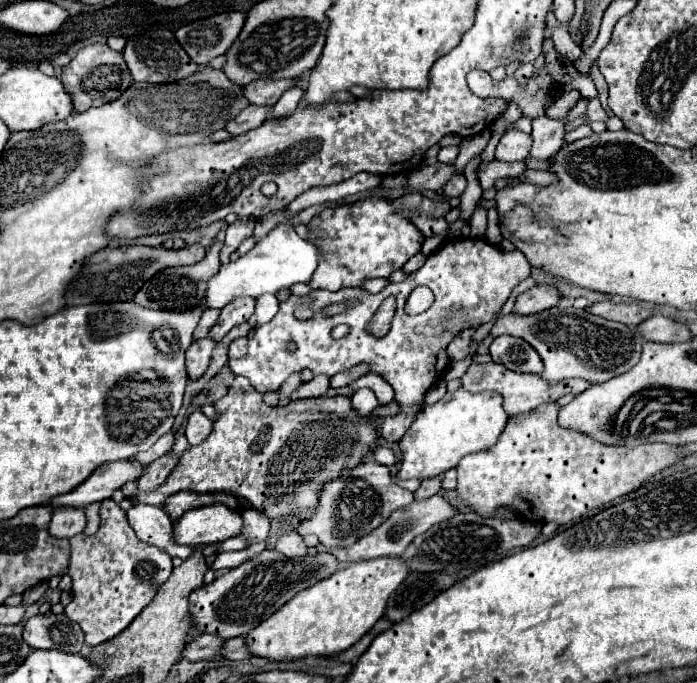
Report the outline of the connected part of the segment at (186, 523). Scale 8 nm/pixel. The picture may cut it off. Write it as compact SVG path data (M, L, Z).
M223 504L203 506L185 512L173 524L173 540L191 548L203 548L209 544L223 542L241 532L241 514L229 510Z

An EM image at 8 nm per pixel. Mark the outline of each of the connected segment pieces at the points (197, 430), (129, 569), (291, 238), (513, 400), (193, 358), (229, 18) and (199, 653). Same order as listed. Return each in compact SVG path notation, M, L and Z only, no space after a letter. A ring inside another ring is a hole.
M195 410L195 412L191 412L191 414L189 414L187 426L185 426L185 436L187 436L189 444L193 444L193 446L195 446L195 444L203 442L209 430L211 430L211 420L209 420L203 412Z
M103 500L99 514L101 526L93 536L77 534L69 538L71 558L67 574L73 578L73 588L65 614L81 626L85 632L85 646L89 648L103 644L125 630L153 600L157 588L173 570L171 558L163 550L135 536L133 528L127 524L125 512L113 500Z
M288 223L277 226L275 232L269 232L261 242L253 246L245 256L241 256L237 262L229 262L223 266L211 280L207 288L207 306L217 308L225 306L233 298L239 296L251 296L257 298L261 294L277 294L283 288L291 288L293 284L309 284L311 276L319 264L319 260L327 260L331 254L321 252L315 244L303 240L297 236L294 228Z
M487 362L487 364L471 364L467 374L461 378L463 388L469 392L485 392L485 390L493 390L497 394L503 396L503 408L509 416L515 414L523 414L527 410L537 408L539 404L545 402L555 402L557 398L565 396L565 394L581 394L583 390L591 388L593 384L581 378L571 378L571 380L561 380L561 382L549 382L543 380L539 374L519 374L513 370L503 368L503 364L495 364L495 362Z
M203 338L199 342L193 342L187 350L187 374L189 378L201 378L205 370L211 364L211 354L219 346L213 338Z
M221 12L177 30L177 40L199 66L225 54L247 20L245 12Z
M203 634L195 640L191 640L187 646L185 646L185 652L183 652L183 658L187 660L207 660L207 658L213 658L215 654L221 652L225 640L217 634Z

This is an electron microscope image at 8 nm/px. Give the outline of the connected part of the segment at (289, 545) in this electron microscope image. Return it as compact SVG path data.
M291 532L291 534L285 534L279 542L277 542L277 550L287 556L287 558L305 558L309 554L307 546L303 544L301 536L297 532Z

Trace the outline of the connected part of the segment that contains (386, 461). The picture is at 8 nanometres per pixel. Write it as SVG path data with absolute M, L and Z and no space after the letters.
M379 446L377 450L375 450L375 460L377 462L381 462L383 466L395 466L395 462L397 462L397 458L395 458L395 452L389 448L389 446Z

